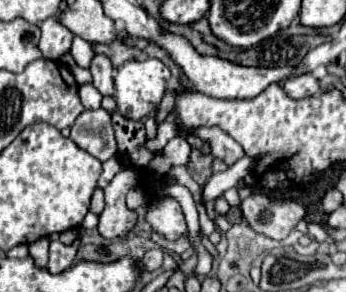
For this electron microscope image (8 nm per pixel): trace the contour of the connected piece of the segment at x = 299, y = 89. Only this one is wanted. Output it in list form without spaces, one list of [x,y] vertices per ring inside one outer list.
[[[298,73],[298,75],[292,75],[286,79],[284,91],[292,99],[304,99],[304,97],[318,93],[320,87],[318,87],[318,79],[312,73]]]

